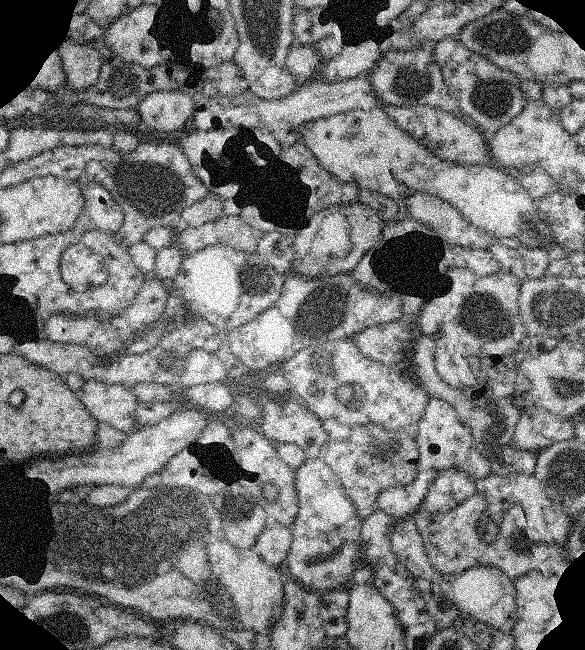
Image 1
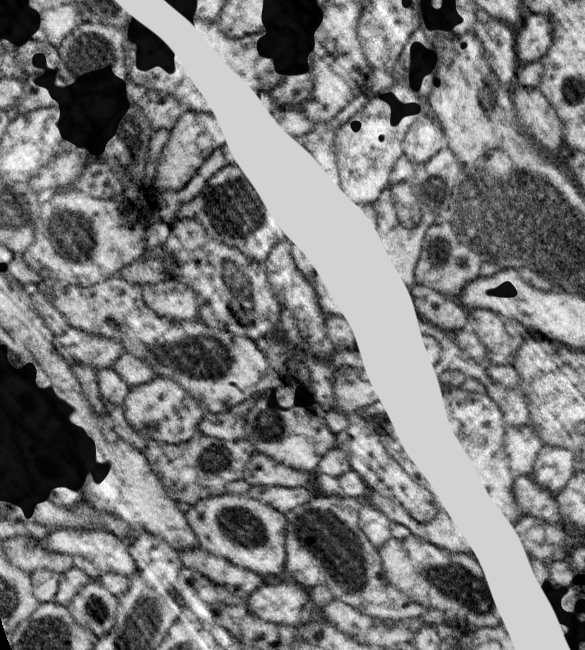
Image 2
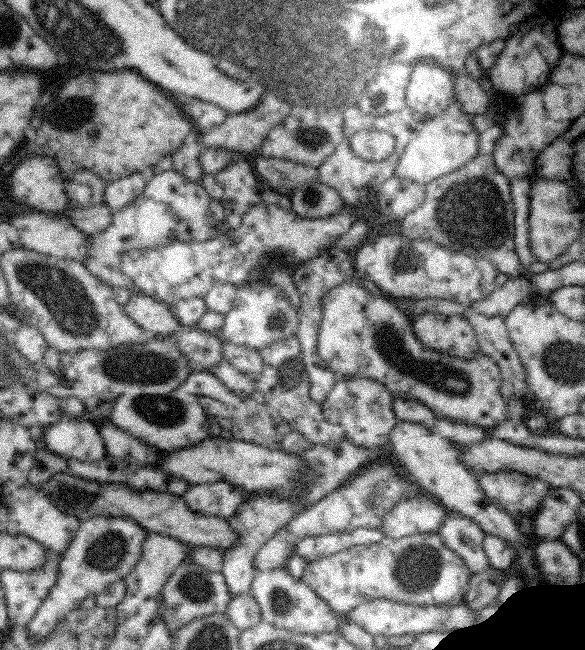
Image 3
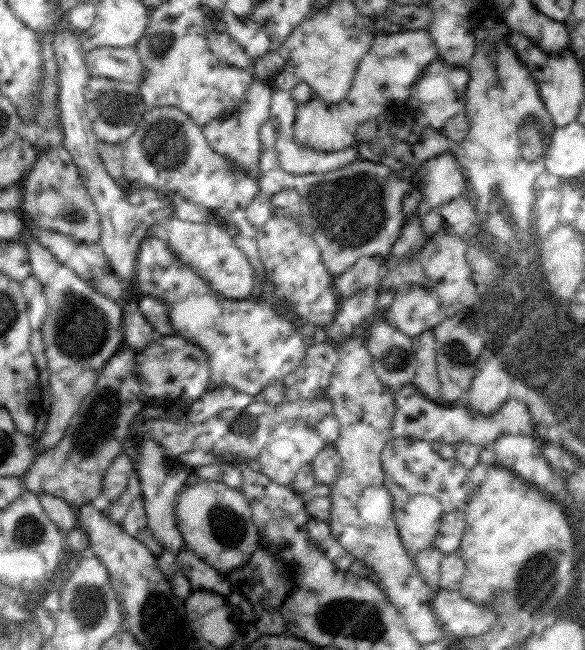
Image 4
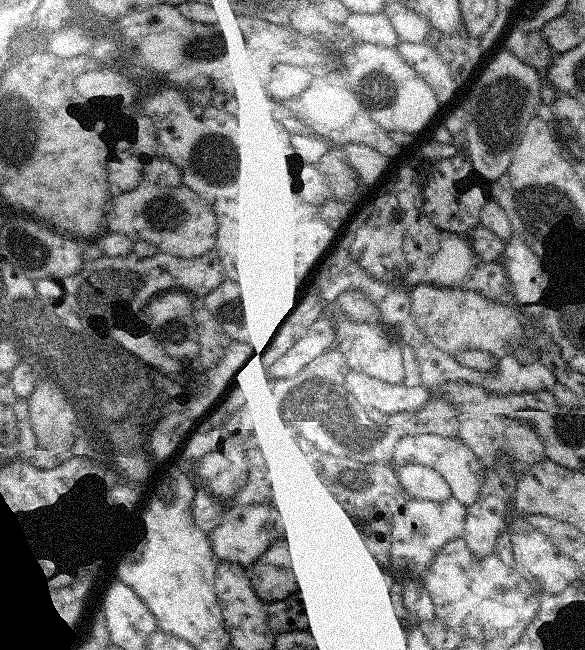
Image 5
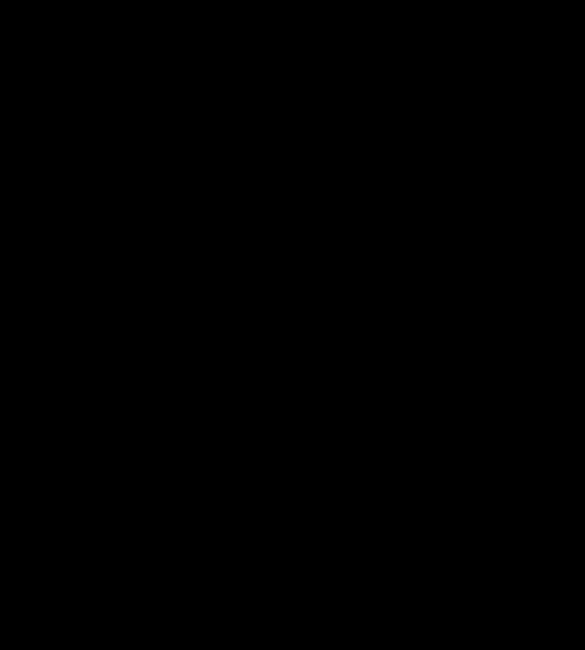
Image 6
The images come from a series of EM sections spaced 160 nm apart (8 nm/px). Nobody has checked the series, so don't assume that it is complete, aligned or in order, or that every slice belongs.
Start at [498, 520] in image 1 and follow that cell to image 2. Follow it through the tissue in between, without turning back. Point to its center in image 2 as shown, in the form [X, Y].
[164, 110]

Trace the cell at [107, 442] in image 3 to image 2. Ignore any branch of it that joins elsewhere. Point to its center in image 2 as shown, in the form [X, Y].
[229, 575]

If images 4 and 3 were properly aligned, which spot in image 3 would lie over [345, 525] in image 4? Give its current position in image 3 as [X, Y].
[163, 287]

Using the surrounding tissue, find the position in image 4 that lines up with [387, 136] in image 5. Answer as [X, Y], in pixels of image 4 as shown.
[248, 485]

